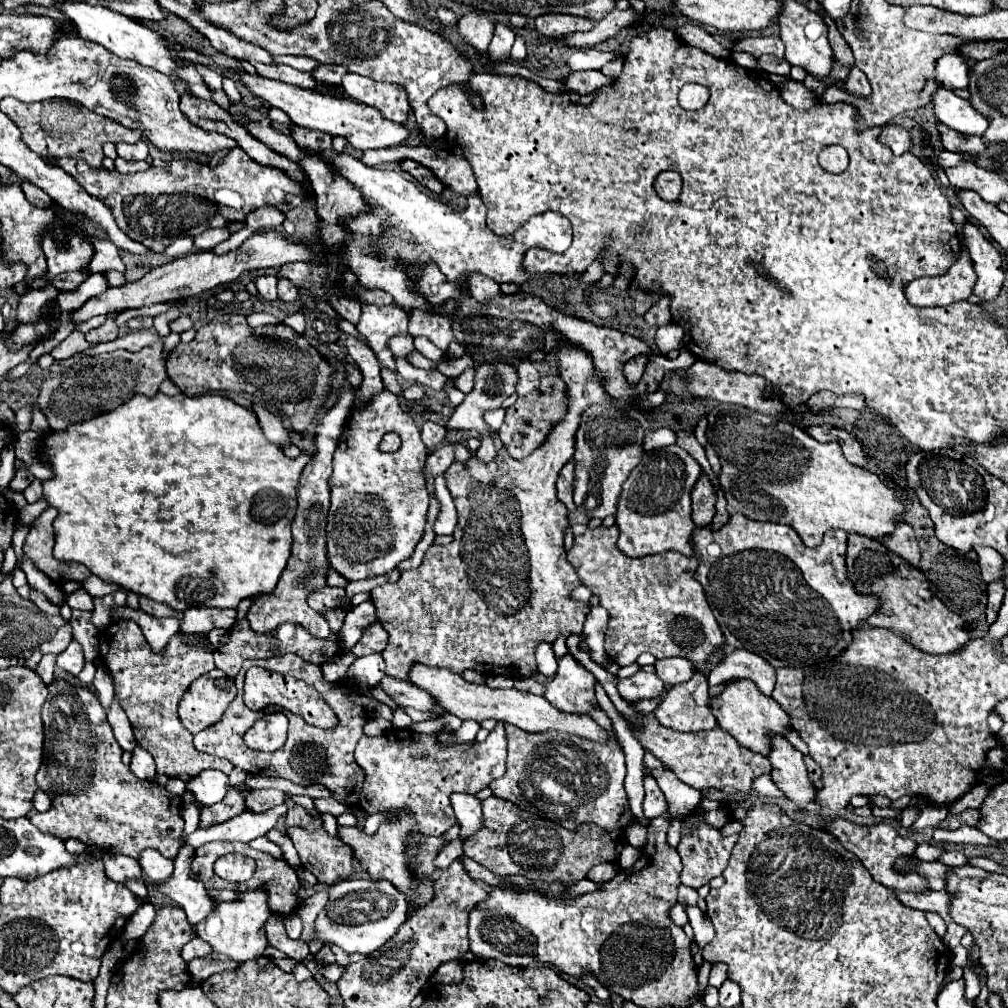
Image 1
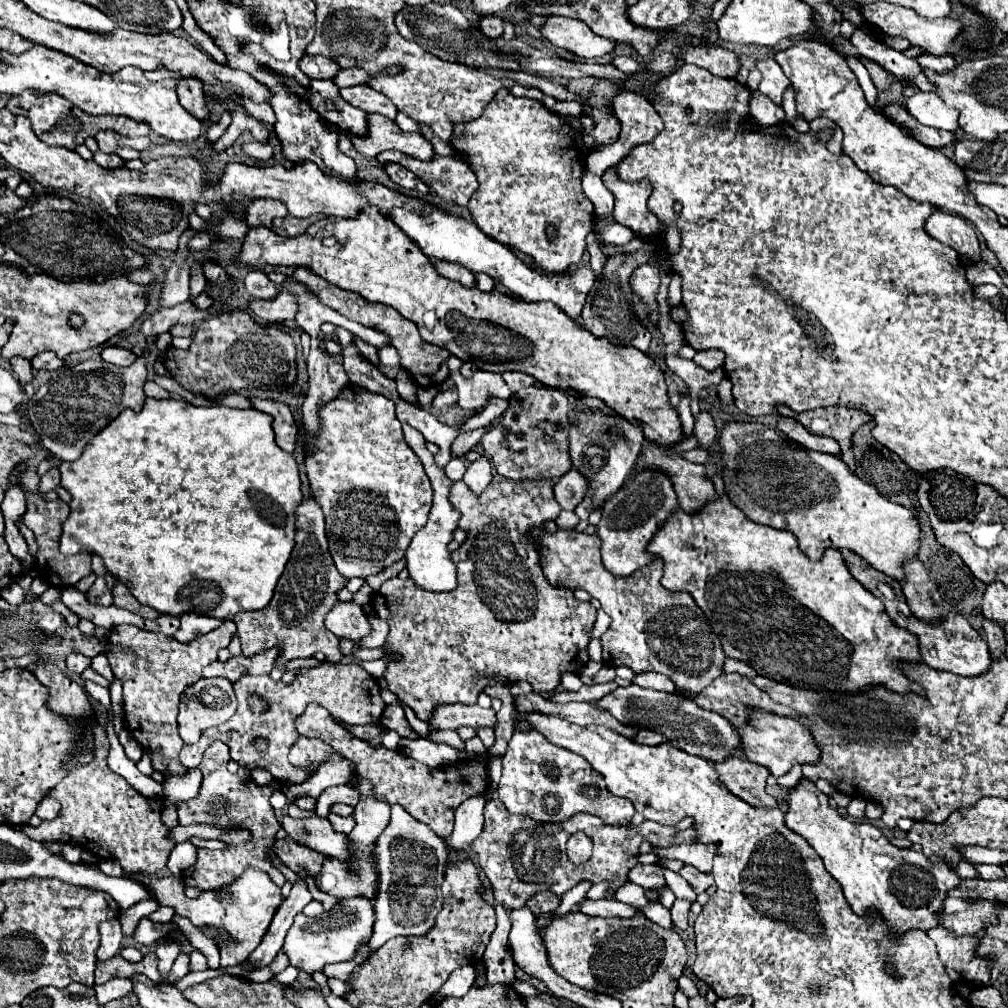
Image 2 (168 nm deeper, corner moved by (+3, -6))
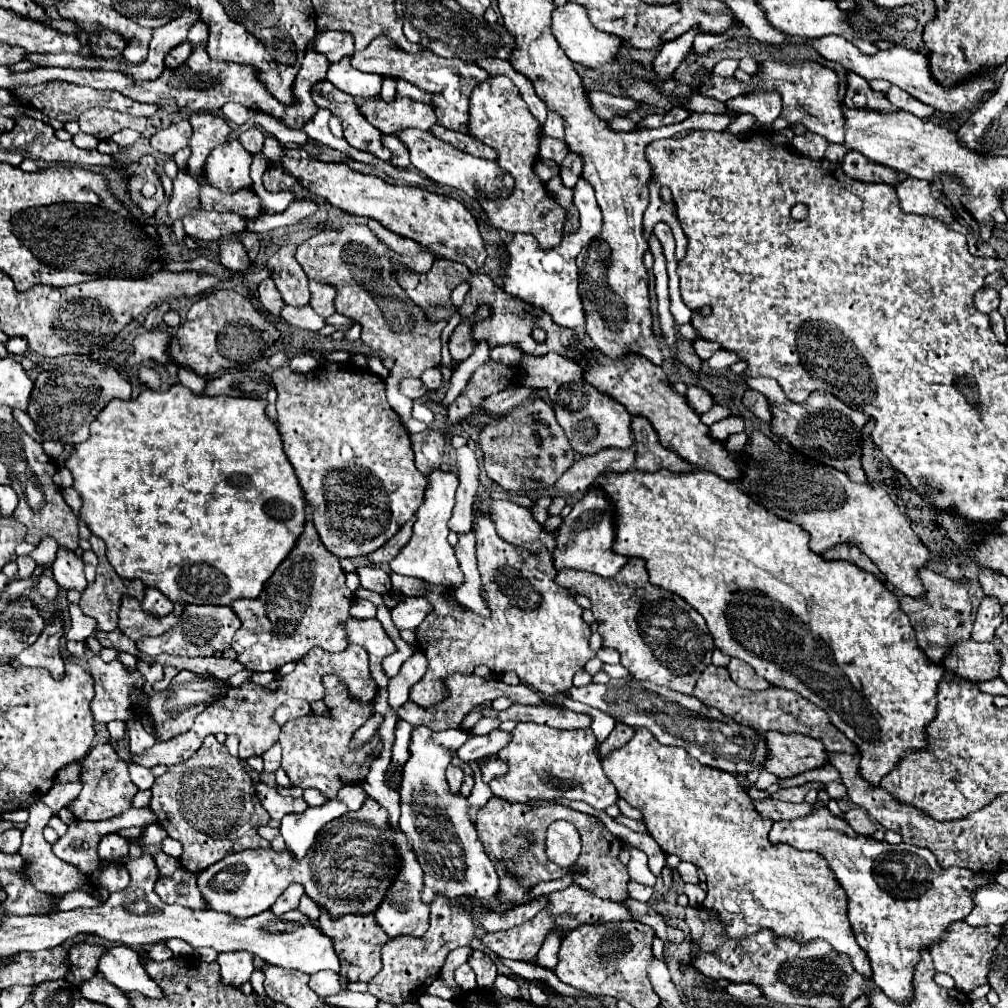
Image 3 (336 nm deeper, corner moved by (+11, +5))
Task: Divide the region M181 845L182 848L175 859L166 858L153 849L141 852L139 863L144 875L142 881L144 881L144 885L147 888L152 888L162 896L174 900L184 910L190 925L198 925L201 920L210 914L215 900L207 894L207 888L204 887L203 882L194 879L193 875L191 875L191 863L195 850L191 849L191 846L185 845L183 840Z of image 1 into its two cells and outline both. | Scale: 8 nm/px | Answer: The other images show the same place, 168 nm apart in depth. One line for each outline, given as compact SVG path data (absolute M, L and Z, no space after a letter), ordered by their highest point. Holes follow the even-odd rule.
M181 841L182 848L175 857L176 863L170 878L164 882L153 883L143 876L147 888L174 900L184 910L190 925L198 925L213 909L215 900L207 894L203 882L191 875L191 863L195 850Z
M147 849L141 852L139 863L147 880L160 883L170 878L176 859L166 858L156 850Z

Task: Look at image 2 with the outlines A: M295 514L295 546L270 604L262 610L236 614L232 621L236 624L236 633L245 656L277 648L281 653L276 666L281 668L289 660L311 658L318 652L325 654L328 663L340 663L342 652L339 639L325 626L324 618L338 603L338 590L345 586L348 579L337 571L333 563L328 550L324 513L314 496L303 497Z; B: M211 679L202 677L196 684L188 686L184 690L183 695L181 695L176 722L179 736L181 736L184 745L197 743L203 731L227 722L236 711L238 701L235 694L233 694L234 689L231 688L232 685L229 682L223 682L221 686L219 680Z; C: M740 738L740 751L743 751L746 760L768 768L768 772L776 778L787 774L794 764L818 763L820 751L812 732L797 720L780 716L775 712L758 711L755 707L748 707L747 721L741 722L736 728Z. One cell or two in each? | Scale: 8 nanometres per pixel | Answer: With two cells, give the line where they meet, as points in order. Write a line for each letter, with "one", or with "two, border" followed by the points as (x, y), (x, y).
A: one
B: one
C: one

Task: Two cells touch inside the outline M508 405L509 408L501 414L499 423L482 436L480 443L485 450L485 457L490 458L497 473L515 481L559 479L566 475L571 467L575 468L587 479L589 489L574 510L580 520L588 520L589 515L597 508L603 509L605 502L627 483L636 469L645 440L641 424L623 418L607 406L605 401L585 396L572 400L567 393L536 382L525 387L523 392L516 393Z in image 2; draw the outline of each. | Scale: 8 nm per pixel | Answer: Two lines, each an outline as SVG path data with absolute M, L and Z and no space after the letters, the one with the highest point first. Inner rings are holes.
M536 382L534 385L525 387L523 392L516 393L511 398L511 404L508 405L509 408L506 408L507 410L501 414L499 423L487 431L480 441L483 450L485 450L485 457L490 458L496 472L515 481L559 479L566 475L572 467L568 452L569 415L573 409L571 396L557 388L550 388Z
M576 397L572 406L569 415L569 457L572 468L587 479L589 489L574 512L580 520L588 520L592 512L597 508L603 509L605 502L627 483L642 454L645 435L641 424L623 418L599 398Z

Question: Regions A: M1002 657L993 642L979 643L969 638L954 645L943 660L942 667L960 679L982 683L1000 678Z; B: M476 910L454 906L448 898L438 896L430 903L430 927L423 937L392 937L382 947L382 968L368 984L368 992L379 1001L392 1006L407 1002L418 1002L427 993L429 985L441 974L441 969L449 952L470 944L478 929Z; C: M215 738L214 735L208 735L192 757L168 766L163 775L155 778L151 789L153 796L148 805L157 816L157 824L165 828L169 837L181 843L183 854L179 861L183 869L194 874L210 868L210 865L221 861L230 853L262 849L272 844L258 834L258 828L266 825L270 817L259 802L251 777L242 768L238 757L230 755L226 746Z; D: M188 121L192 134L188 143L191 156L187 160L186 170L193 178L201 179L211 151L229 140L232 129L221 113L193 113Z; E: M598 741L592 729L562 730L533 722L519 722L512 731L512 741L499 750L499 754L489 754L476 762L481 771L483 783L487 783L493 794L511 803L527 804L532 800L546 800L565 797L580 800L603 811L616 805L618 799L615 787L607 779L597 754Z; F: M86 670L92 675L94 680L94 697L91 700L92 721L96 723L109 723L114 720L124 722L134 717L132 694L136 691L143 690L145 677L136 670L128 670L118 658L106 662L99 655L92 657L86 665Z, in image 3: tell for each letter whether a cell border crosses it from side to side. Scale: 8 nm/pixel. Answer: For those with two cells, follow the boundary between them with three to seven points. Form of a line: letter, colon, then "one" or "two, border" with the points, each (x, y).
A: one
B: one
C: one
D: one
E: two, border (498, 754), (506, 763), (507, 769), (505, 773), (495, 777), (488, 784)
F: one

